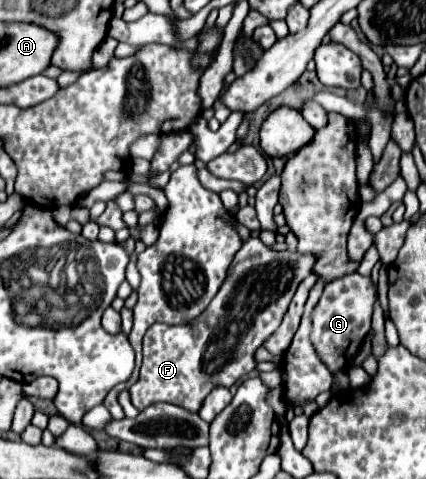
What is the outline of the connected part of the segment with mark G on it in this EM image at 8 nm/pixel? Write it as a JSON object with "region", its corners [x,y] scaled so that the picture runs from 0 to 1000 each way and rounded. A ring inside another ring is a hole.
{"region":[[[843,568],[815,572],[796,585],[782,585],[763,597],[735,656],[730,656],[730,714],[744,743],[772,768],[772,777],[819,772],[829,747],[843,739],[857,701],[871,689],[871,651],[880,630],[880,601],[871,580],[847,576]]]}

